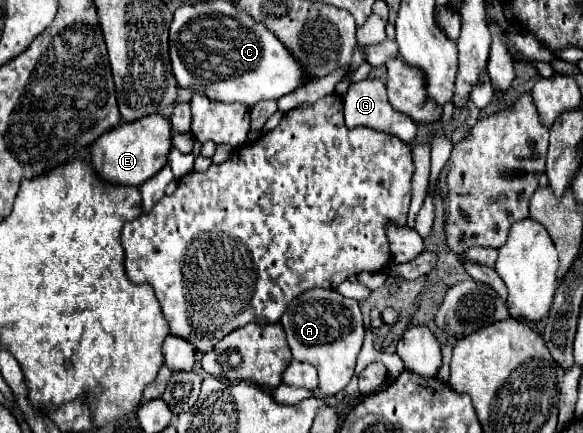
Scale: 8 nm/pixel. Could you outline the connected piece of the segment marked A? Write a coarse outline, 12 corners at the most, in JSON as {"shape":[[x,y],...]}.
{"shape":[[306,290],[280,324],[292,356],[338,394],[364,340],[358,302]]}

